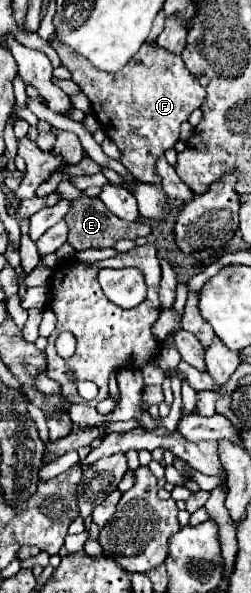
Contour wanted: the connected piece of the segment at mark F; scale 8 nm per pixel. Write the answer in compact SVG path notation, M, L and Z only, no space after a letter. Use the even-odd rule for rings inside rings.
M56 35L50 37L48 43L56 49L62 65L72 73L72 79L80 85L82 93L92 101L92 111L100 123L100 129L122 151L122 165L144 183L160 183L160 177L154 173L156 157L174 147L180 125L188 121L190 113L206 99L204 87L186 69L182 57L156 47L156 43L150 41L140 47L124 69L118 73L104 73L92 67L92 63L80 53L60 43Z

